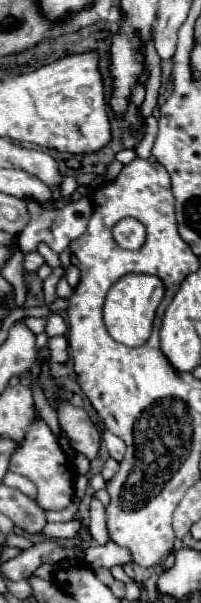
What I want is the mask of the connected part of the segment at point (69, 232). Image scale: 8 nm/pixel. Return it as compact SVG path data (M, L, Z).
M87 197L69 203L69 209L45 209L43 205L35 205L35 201L27 201L27 205L31 209L31 221L19 235L19 249L23 253L35 251L39 243L47 243L55 253L63 253L71 245L71 241L79 239L85 233L93 213L93 203Z

